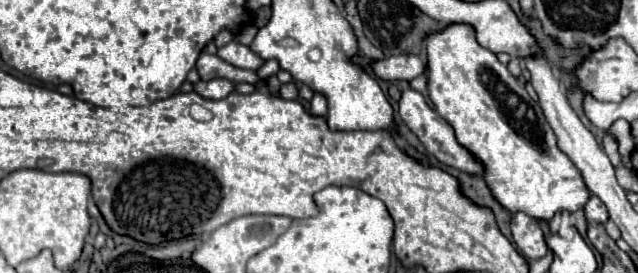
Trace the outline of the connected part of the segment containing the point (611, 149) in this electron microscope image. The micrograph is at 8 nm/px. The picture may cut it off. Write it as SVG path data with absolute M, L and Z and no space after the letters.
M606 134L606 136L604 136L604 140L602 140L602 146L604 146L604 152L608 154L608 158L612 160L612 164L614 164L614 160L616 160L616 162L620 162L620 154L618 154L618 142L616 142L616 138L614 138L614 136Z

